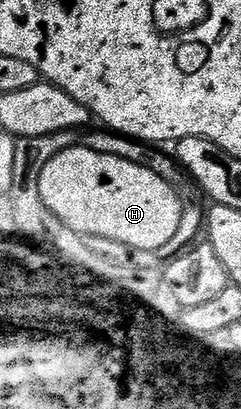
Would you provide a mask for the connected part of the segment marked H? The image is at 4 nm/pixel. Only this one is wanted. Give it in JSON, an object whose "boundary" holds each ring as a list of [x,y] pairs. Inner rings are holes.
{"boundary":[[[92,146],[84,147],[62,150],[46,162],[37,182],[41,202],[82,238],[97,236],[131,251],[159,253],[160,248],[166,247],[180,232],[180,223],[184,220],[181,193],[175,192],[162,177],[146,166],[114,154],[98,153]]]}

